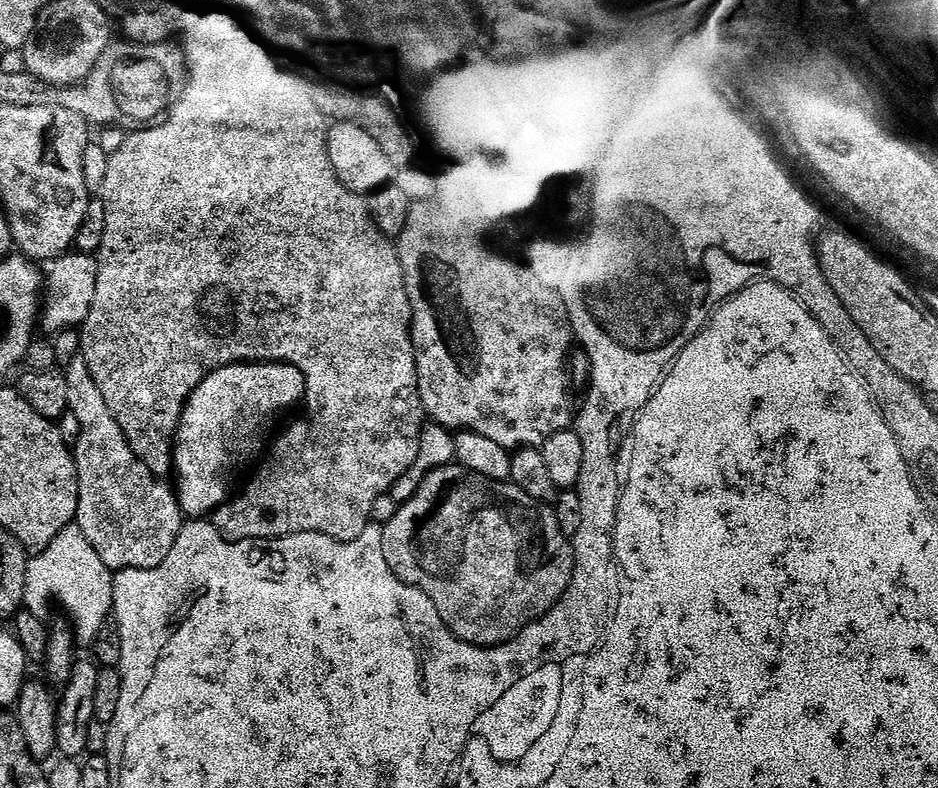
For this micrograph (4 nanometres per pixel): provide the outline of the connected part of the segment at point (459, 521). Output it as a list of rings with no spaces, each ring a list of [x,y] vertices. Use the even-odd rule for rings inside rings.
[[[436,478],[425,479],[428,481],[405,504],[401,503],[397,507],[393,520],[383,525],[382,554],[386,558],[386,566],[390,566],[392,573],[409,588],[416,588],[422,594],[426,594],[426,598],[430,598],[434,610],[438,610],[440,621],[462,643],[471,644],[474,648],[498,648],[502,644],[509,644],[516,637],[521,636],[535,620],[541,620],[571,588],[572,577],[576,574],[576,555],[572,553],[570,540],[563,536],[562,530],[556,524],[555,515],[543,516],[540,513],[543,511],[533,510],[523,503],[520,505],[512,500],[499,500],[498,497],[491,496],[486,489],[475,488],[472,484],[443,484],[440,480],[432,479]]]

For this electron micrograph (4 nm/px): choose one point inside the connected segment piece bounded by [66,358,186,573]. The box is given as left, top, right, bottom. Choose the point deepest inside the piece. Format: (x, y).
(131, 520)

